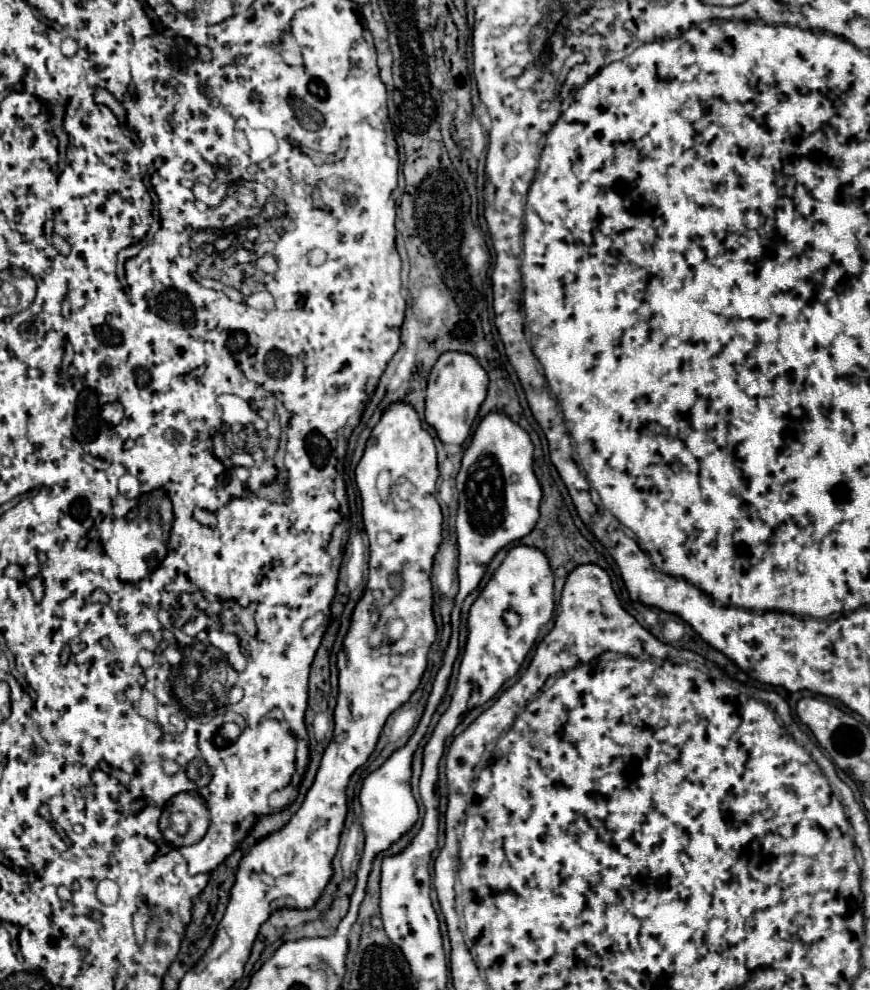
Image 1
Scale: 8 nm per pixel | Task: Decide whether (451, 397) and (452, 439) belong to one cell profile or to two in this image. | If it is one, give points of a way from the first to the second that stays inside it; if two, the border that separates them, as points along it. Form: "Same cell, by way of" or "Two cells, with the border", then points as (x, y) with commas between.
Same cell, by way of (455, 418)

